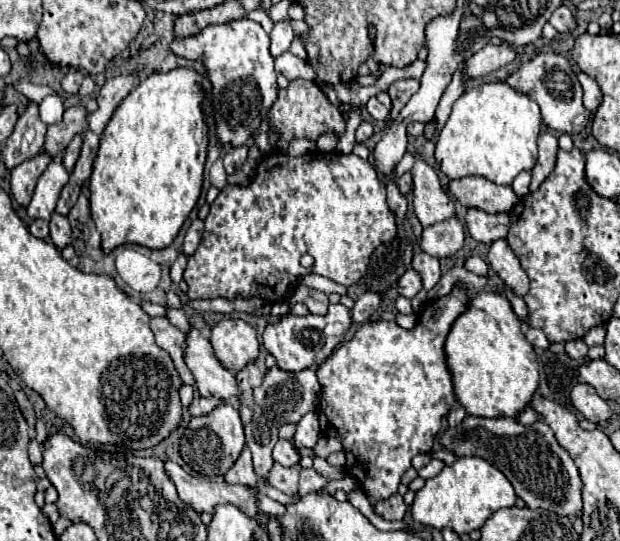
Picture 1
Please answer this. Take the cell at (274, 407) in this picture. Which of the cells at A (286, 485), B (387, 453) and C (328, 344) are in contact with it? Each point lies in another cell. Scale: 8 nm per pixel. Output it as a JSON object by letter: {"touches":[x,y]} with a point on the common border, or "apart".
{"A":{"touches":[269,471]},"B":{"touches":[319,390]},"C":{"touches":[293,370]}}

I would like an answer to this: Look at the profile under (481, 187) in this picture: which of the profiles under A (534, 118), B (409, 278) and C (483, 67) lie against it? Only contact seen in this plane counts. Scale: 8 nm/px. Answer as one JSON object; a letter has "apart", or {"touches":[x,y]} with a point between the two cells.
{"A":{"touches":[482,176]},"B":"apart","C":"apart"}

